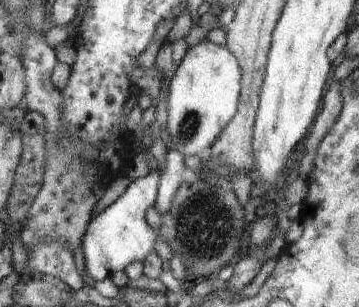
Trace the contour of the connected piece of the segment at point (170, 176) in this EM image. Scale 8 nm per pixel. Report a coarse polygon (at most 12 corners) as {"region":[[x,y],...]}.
{"region":[[167,153],[159,177],[155,209],[162,215],[171,207],[183,183],[184,158]]}

